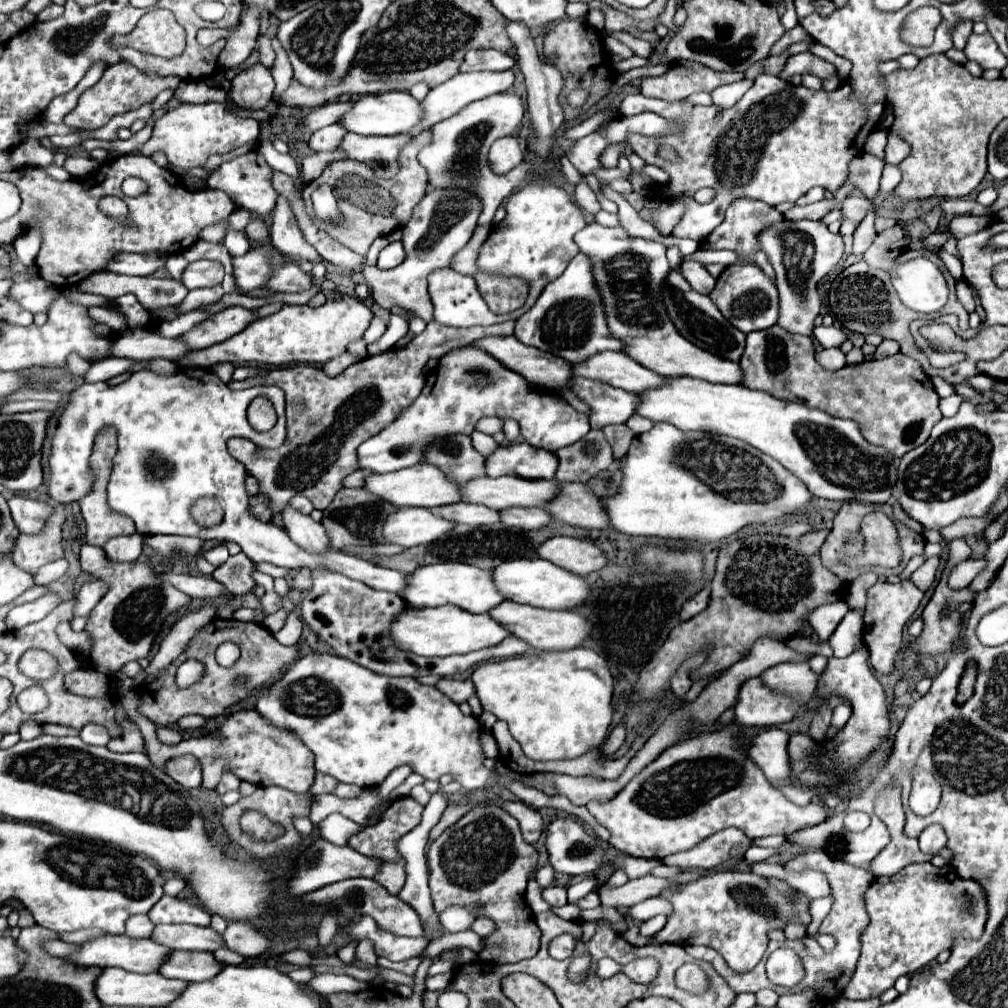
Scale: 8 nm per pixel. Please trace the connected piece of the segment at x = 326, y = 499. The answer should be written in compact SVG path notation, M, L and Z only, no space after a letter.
M432 320L428 322L426 330L418 334L406 348L368 356L348 366L336 378L326 376L318 366L294 364L268 370L264 376L252 376L242 382L232 380L232 390L252 388L258 384L276 384L282 388L288 398L288 434L284 444L274 450L262 450L246 438L232 438L226 442L228 452L258 480L258 494L266 498L274 512L280 512L288 500L298 494L304 494L318 510L324 510L342 488L342 478L358 468L356 448L366 438L386 428L400 414L400 410L406 410L418 398L426 382L424 366L430 358L442 358L450 350L462 348L468 342L484 336L510 336L512 332L512 320L494 326L472 328L450 328Z

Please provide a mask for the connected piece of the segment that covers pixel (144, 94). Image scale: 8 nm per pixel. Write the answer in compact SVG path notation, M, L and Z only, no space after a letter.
M118 62L110 68L104 70L102 78L98 84L94 84L92 88L88 88L80 100L78 106L64 116L64 124L72 126L72 128L82 128L82 130L96 130L100 126L104 126L112 116L116 114L124 114L128 110L134 110L142 104L152 102L162 90L166 88L178 88L180 78L178 76L166 76L166 78L152 78L146 76L142 72L138 72L134 66L128 66L126 62Z

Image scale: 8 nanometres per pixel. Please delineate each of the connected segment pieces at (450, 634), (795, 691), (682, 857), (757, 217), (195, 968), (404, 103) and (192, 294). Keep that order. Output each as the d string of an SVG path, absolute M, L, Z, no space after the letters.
M436 606L436 608L404 608L402 614L390 624L390 640L400 650L418 654L418 656L450 656L450 654L468 654L486 646L494 646L508 636L498 622L488 614L470 614L456 606Z
M786 662L786 664L778 664L778 666L772 666L770 670L766 670L762 674L762 680L770 688L778 688L778 690L794 696L802 704L808 704L816 690L818 676L808 668L808 664Z
M726 828L706 838L702 844L694 846L692 850L672 854L664 858L662 862L668 866L678 866L682 870L688 870L688 868L710 870L710 868L720 866L728 858L734 846L742 846L742 854L744 854L744 850L750 846L750 838L738 828Z
M748 198L734 200L730 204L730 208L726 210L724 222L706 240L702 240L700 248L702 250L732 250L732 252L740 254L742 258L748 258L750 254L754 254L754 252L760 250L760 246L758 246L758 234L766 226L770 226L774 222L780 222L780 220L782 220L782 214L776 208L766 206L760 200L748 200Z
M172 950L168 958L164 958L160 966L162 976L180 976L186 982L202 982L212 978L222 970L222 962L218 962L210 952L188 952L188 950Z
M384 92L384 94L370 94L360 96L354 106L344 112L336 122L346 126L348 132L362 134L362 136L390 136L390 134L404 134L414 124L420 122L420 102L410 96L410 92Z
M212 286L212 288L198 288L198 290L190 290L188 296L184 298L184 302L178 306L180 314L184 312L190 312L190 310L196 310L200 306L206 306L206 304L214 304L218 302L220 298L224 296L224 290L222 286Z

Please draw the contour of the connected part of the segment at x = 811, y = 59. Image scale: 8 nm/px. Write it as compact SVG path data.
M802 52L802 54L790 56L790 58L786 60L786 64L784 64L784 68L780 70L778 78L788 80L790 76L794 76L794 74L804 74L804 72L806 72L806 74L812 74L812 76L818 76L818 78L826 78L826 76L830 76L834 70L836 70L836 68L834 68L830 62L818 58L818 56L810 54L810 52Z

